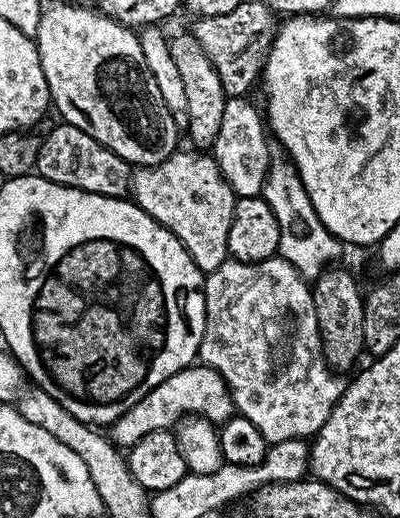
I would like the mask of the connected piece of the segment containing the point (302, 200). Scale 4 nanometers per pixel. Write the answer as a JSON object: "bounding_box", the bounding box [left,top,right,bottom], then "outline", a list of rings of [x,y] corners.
{"bounding_box":[262,158,344,281],"outline":[[[275,158],[266,174],[266,184],[262,186],[262,198],[272,205],[272,213],[276,213],[276,221],[280,221],[280,245],[278,255],[287,259],[295,267],[302,278],[307,281],[317,279],[321,271],[335,264],[342,255],[344,244],[335,237],[316,217],[316,209],[312,209],[312,201],[300,181],[298,171],[289,158]]]}

